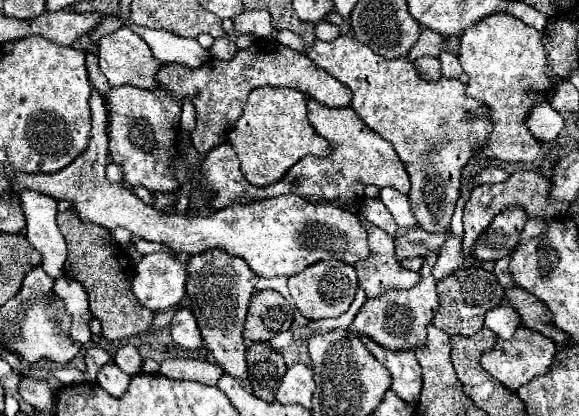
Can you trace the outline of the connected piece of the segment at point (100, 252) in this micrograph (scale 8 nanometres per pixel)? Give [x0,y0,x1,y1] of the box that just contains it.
[58,209,154,341]

